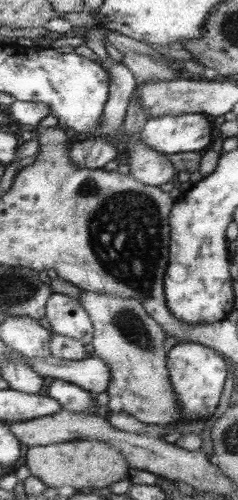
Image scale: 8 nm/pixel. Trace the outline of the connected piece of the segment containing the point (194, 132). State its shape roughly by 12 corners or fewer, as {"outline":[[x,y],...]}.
{"outline":[[205,114],[148,117],[140,135],[170,156],[208,149]]}

